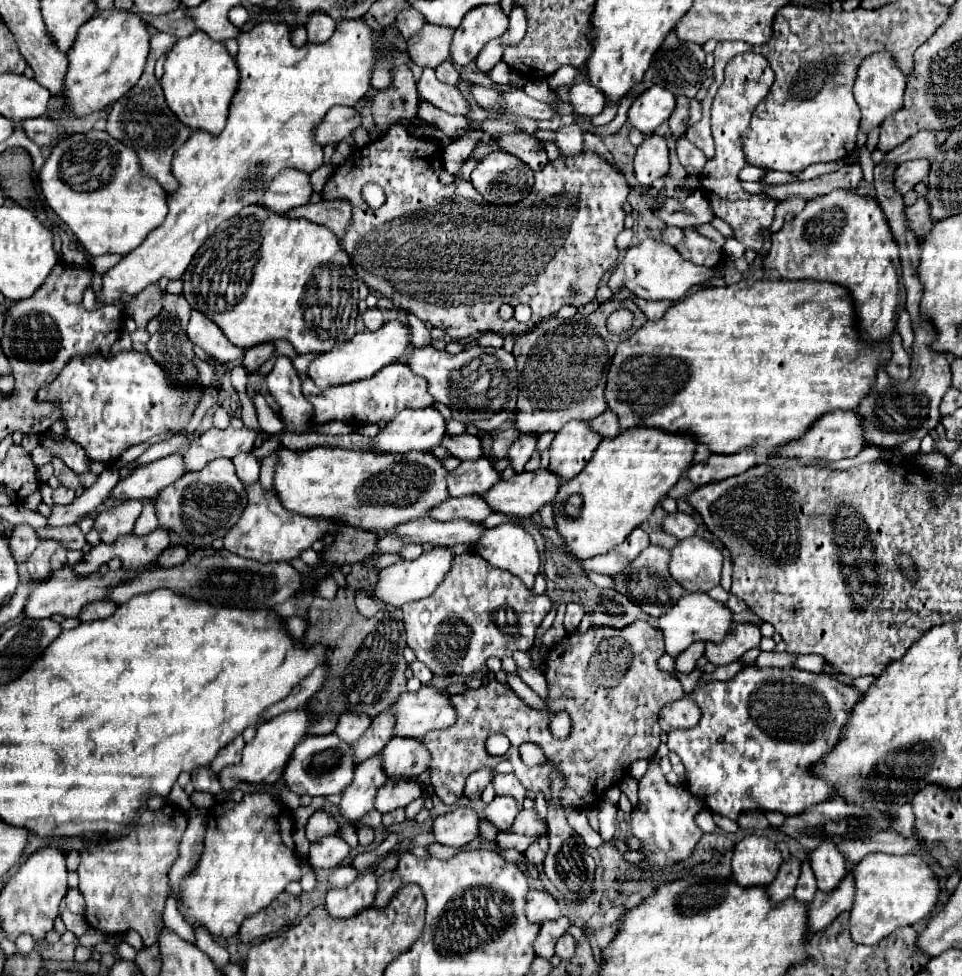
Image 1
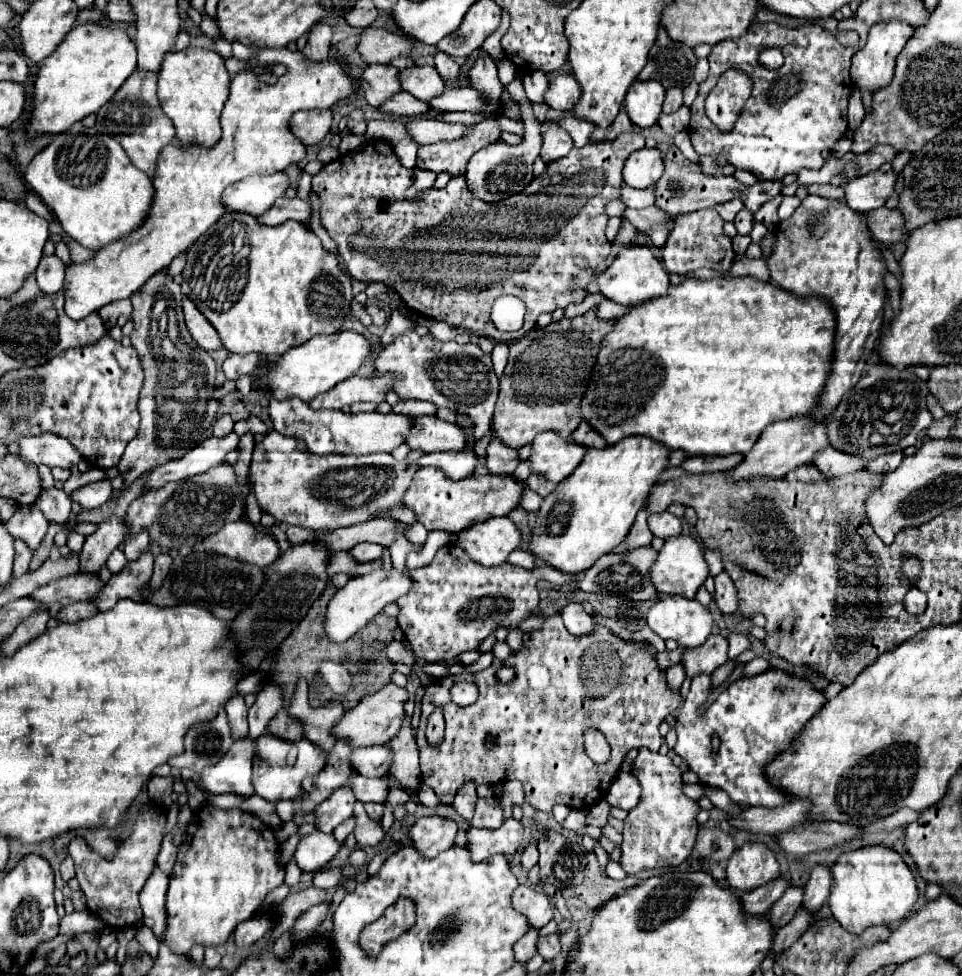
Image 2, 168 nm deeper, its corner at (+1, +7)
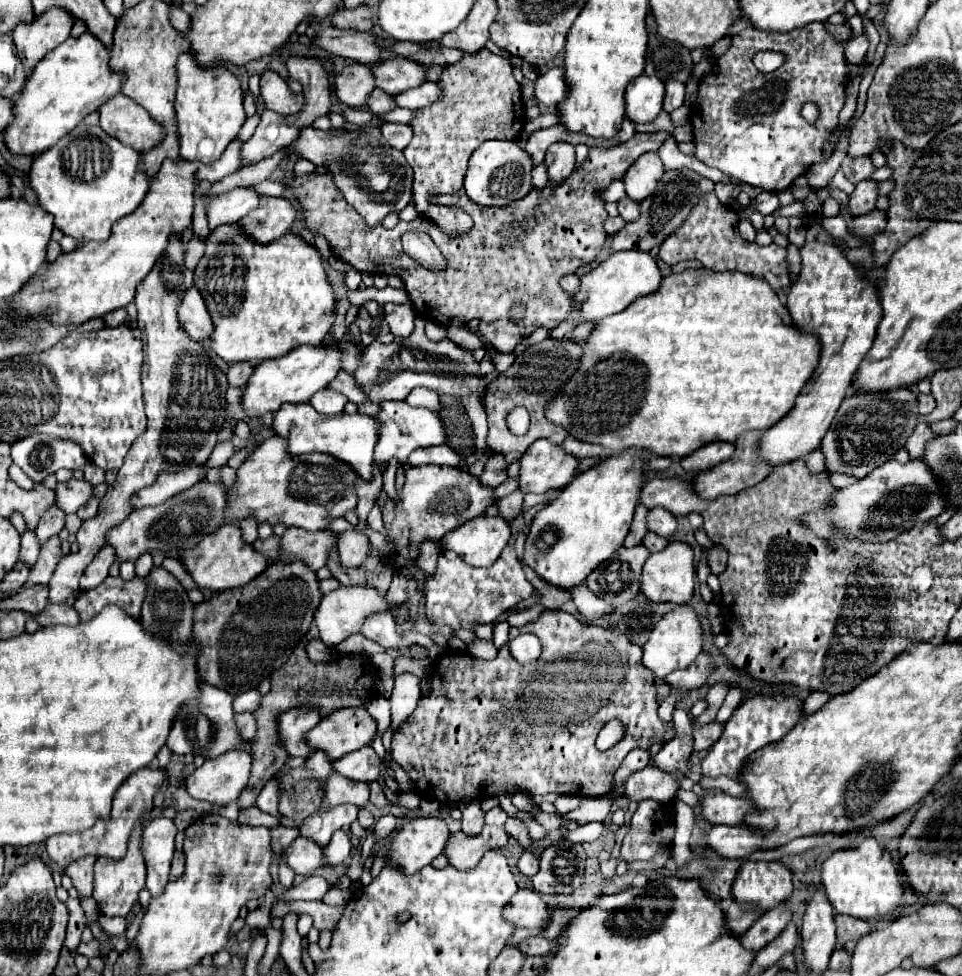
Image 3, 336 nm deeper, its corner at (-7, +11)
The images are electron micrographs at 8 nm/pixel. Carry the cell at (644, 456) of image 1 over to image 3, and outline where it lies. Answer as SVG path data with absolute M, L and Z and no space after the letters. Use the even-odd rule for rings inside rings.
M635 448L621 452L621 456L611 456L575 476L575 480L561 490L559 498L539 510L533 518L525 540L523 562L547 584L563 590L571 590L585 582L601 562L623 546L639 500L639 488L645 482L645 460L647 452Z

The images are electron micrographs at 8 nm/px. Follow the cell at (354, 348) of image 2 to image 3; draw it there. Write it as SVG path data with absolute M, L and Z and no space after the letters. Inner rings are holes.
M319 346L319 348L295 348L295 352L289 352L283 358L275 360L263 360L263 364L253 364L253 374L249 376L247 384L243 386L241 406L249 418L259 418L267 412L277 412L281 404L303 404L309 402L309 398L323 390L339 370L339 362L343 360L343 352L339 346Z

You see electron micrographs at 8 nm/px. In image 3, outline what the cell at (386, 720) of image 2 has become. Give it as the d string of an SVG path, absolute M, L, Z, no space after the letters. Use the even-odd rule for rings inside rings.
M363 706L339 708L325 716L311 732L307 732L305 744L313 750L325 752L327 758L335 762L341 756L371 744L375 732L377 722Z

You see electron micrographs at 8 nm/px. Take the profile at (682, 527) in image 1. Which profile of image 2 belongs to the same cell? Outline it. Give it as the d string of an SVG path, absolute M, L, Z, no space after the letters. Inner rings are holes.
M659 512L659 514L649 516L649 530L659 538L679 536L681 534L681 524L683 524L683 520L669 514L669 512Z

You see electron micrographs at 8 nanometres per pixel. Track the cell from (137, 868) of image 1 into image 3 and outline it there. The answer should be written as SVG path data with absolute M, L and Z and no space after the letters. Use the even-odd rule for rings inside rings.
M137 825L131 830L129 842L127 842L127 854L121 860L111 858L99 858L95 862L95 890L93 898L99 906L99 912L103 916L127 916L133 906L137 904L137 896L141 888L145 888L145 864L141 856L141 834L142 827Z

